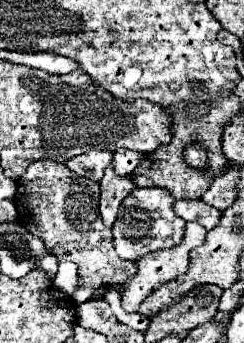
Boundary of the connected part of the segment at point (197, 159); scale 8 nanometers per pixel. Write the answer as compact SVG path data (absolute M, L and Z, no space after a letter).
M188 145L184 151L184 159L190 167L202 167L206 163L206 149L198 147L198 145Z

